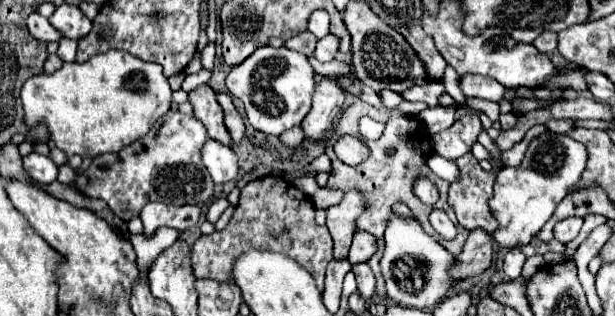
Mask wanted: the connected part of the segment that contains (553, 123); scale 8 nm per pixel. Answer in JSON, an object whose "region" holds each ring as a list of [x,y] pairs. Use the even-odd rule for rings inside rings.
{"region":[[[555,119],[547,121],[547,123],[545,123],[545,127],[547,127],[547,129],[551,129],[551,131],[555,131],[555,133],[567,133],[567,131],[569,131],[569,129],[573,129],[575,125],[573,125],[573,121],[571,121],[571,119]]]}

